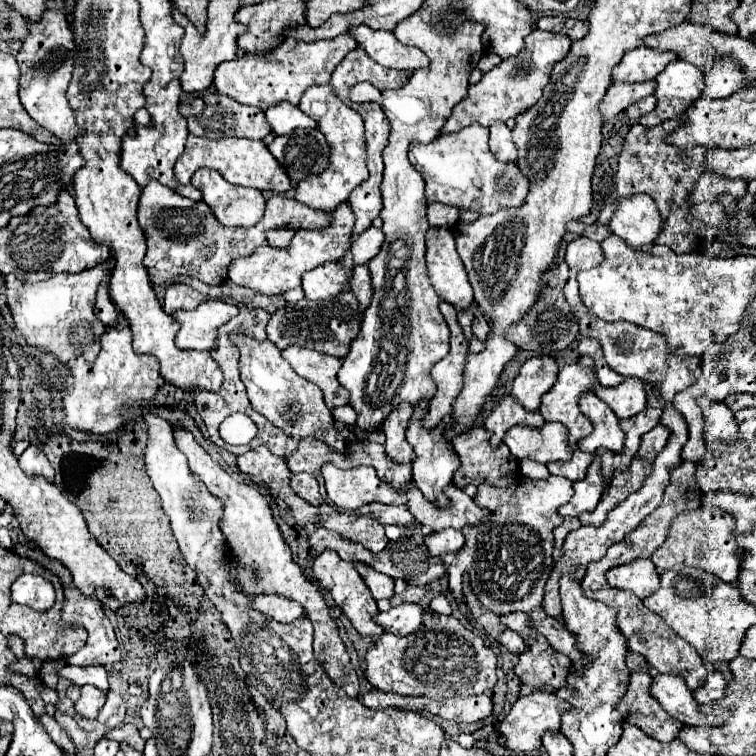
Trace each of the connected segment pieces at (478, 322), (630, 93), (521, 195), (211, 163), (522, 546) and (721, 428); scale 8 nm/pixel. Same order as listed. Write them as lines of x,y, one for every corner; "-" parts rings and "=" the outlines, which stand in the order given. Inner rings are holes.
476,316
474,318
474,324
472,324
472,332
474,332
474,336
478,340
484,342
486,336
488,336
488,332
490,332
490,320
484,318
484,316
=
654,80
640,82
640,84
612,84
598,104
598,110
602,114
604,122
610,122
614,116
618,116
622,110
626,110
630,104
642,100
644,96
654,92
=
470,124
458,134
442,134
430,144
412,142
410,162
424,176
428,204
442,202
456,208
472,208
480,214
494,214
500,208
520,207
529,192
529,180
516,164
498,162
488,148
488,134
480,124
=
190,134
186,140
186,150
182,152
174,168
178,182
188,184
192,174
204,166
218,170
230,184
236,184
236,186
256,188
260,192
274,192
274,194
284,194
290,190
288,174
282,170
282,166
278,166
278,160
270,154
266,144
260,140
248,140
248,138
208,140
208,138
198,138
=
518,476
510,486
506,488
496,488
490,484
480,484
476,502
480,506
492,512
490,518
474,524
474,526
464,526
462,534
466,538
464,550
458,554
446,554
444,556
444,566
450,576
450,592
454,598
462,600
462,574
470,574
470,584
478,600
492,610
494,614
502,616
508,612
530,612
532,608
542,604
544,598
544,584
552,572
552,548
554,548
554,538
552,530
562,524
562,516
558,514
558,508
566,504
572,498
572,482
564,476
548,476
546,480
532,480
526,476
=
700,396
698,406
702,408
704,418
704,439
708,442
730,442
738,430
734,422
734,412
726,408
724,402
710,402
710,398

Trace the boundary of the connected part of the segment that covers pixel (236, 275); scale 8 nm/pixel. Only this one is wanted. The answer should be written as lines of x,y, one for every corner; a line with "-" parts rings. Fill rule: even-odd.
342,202
334,212
332,220
322,230
298,230
292,238
292,246
288,250
278,250
272,246
260,246
250,256
236,258
230,262
228,278
238,284
252,290
258,290
262,294
284,294
288,288
300,286
300,278
304,272
320,266
322,262
340,260
346,250
350,248
350,236
354,228
354,212
350,210
348,202

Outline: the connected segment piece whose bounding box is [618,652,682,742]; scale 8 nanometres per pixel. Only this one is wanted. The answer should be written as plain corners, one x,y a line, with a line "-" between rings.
628,652
626,654
626,666
630,670
630,684
628,684
628,690
626,694
622,696
622,700
618,702
618,710
622,714
622,718
638,728
642,728
650,738
658,740
658,742
670,742
678,736
682,724
676,722
674,718
670,718
662,706
658,706
658,702
650,696
650,682
652,682
652,676
650,676
650,668
648,668
648,662
640,656
640,654
632,654

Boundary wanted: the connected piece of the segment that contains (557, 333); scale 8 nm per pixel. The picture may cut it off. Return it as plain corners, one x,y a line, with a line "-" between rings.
558,262
550,266
550,272
542,276
544,290
542,290
542,296
538,296
538,302
534,302
534,306
526,312
526,318
522,318
522,322
516,322
514,326
510,326
510,330
506,330
506,338
512,340
520,350
532,350
538,354
554,354
568,348
578,336
578,322
574,320
574,314
562,292
566,280
568,280
566,262

